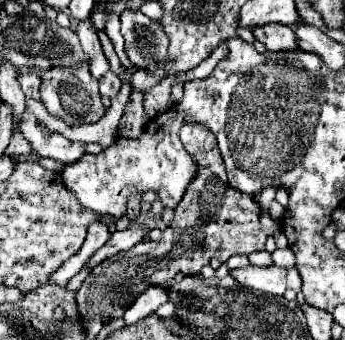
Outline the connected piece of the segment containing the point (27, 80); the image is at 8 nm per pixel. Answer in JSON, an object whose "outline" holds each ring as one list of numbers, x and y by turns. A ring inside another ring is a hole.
{"outline":[[21,71,19,73,19,85,21,85,25,97,41,101,39,99,39,83,41,83,41,79,39,79,37,73,31,73,31,71]]}

